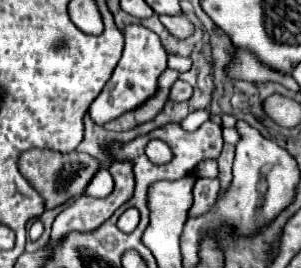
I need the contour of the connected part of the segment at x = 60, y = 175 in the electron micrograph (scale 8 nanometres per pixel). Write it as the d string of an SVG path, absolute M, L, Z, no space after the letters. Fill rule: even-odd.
M27 150L19 158L19 172L25 176L25 180L43 196L45 210L57 208L65 204L71 198L77 198L85 192L87 184L91 182L91 176L101 168L101 162L89 154L79 152L53 152L53 150Z

